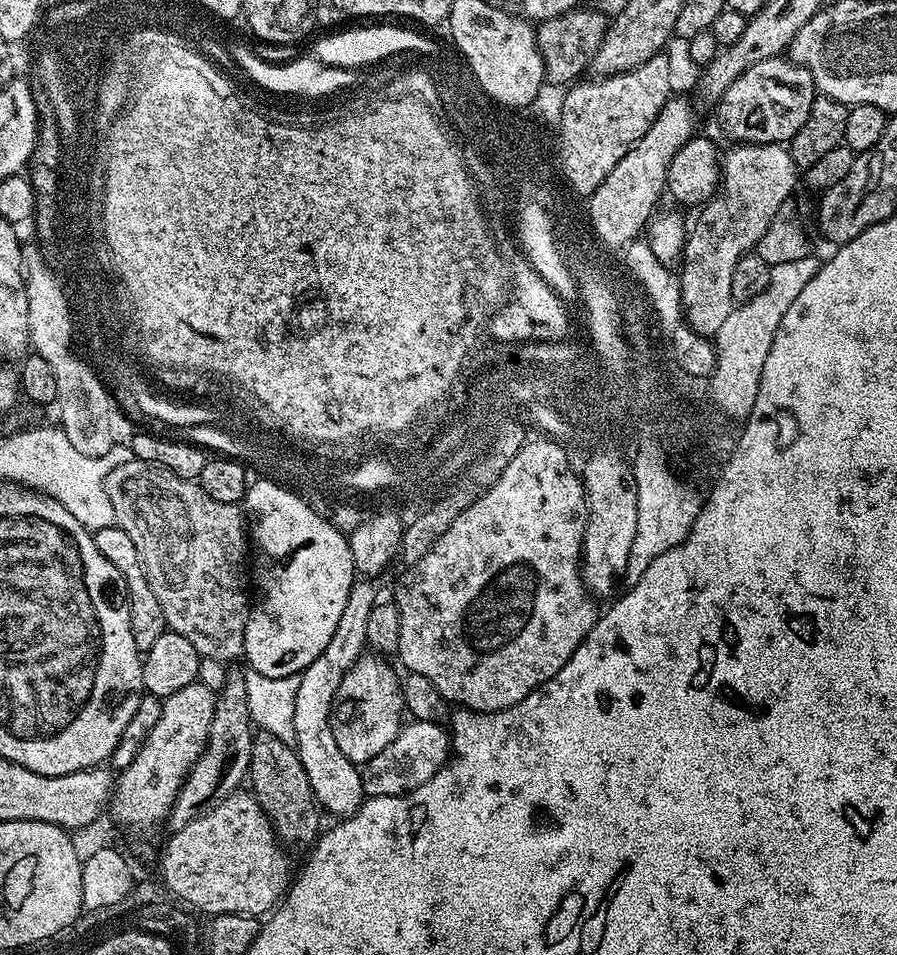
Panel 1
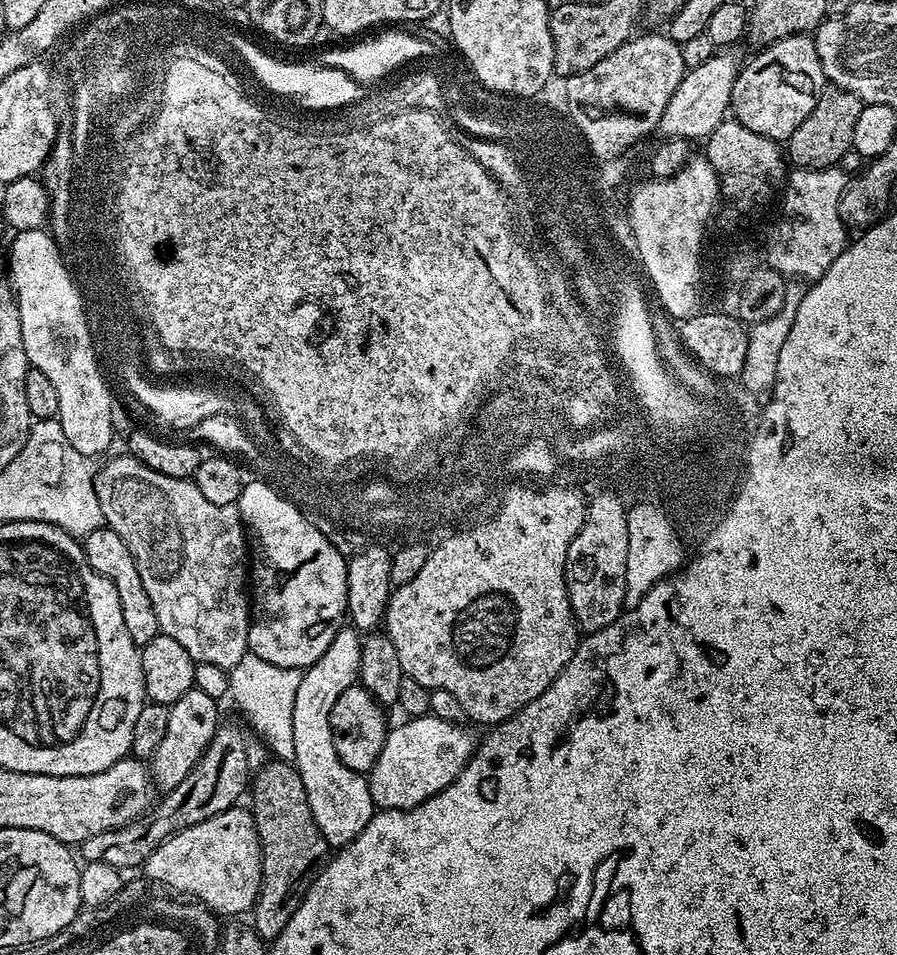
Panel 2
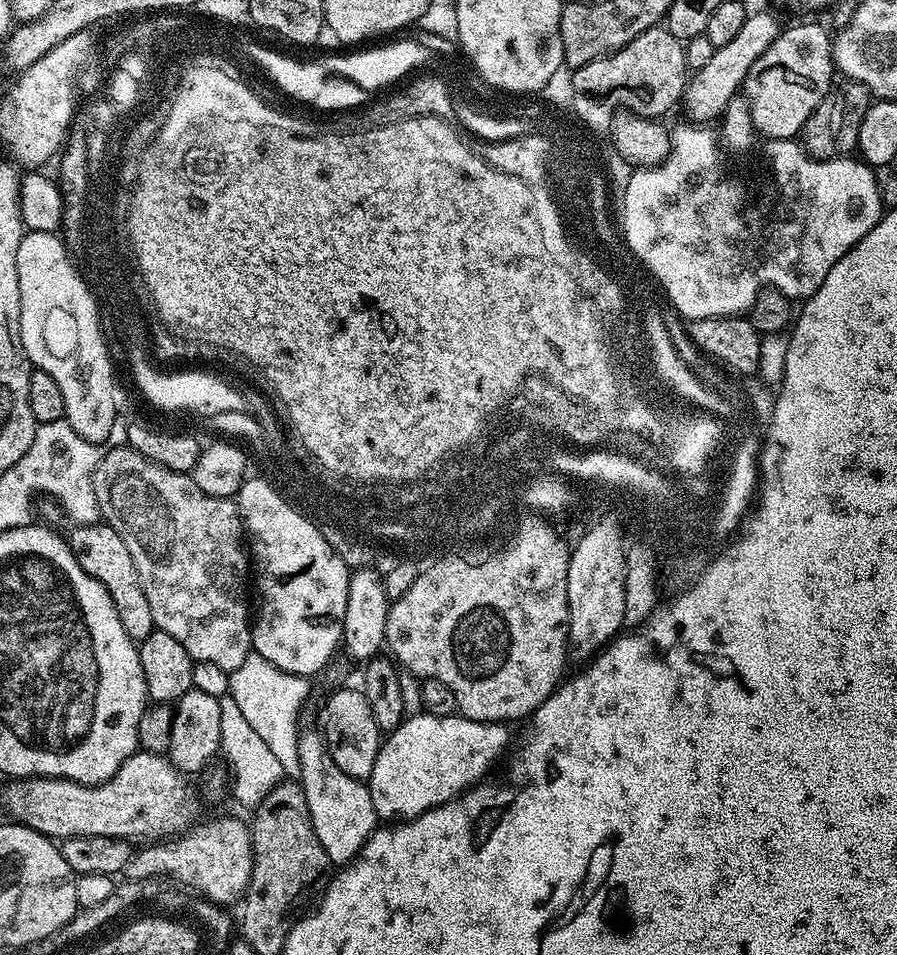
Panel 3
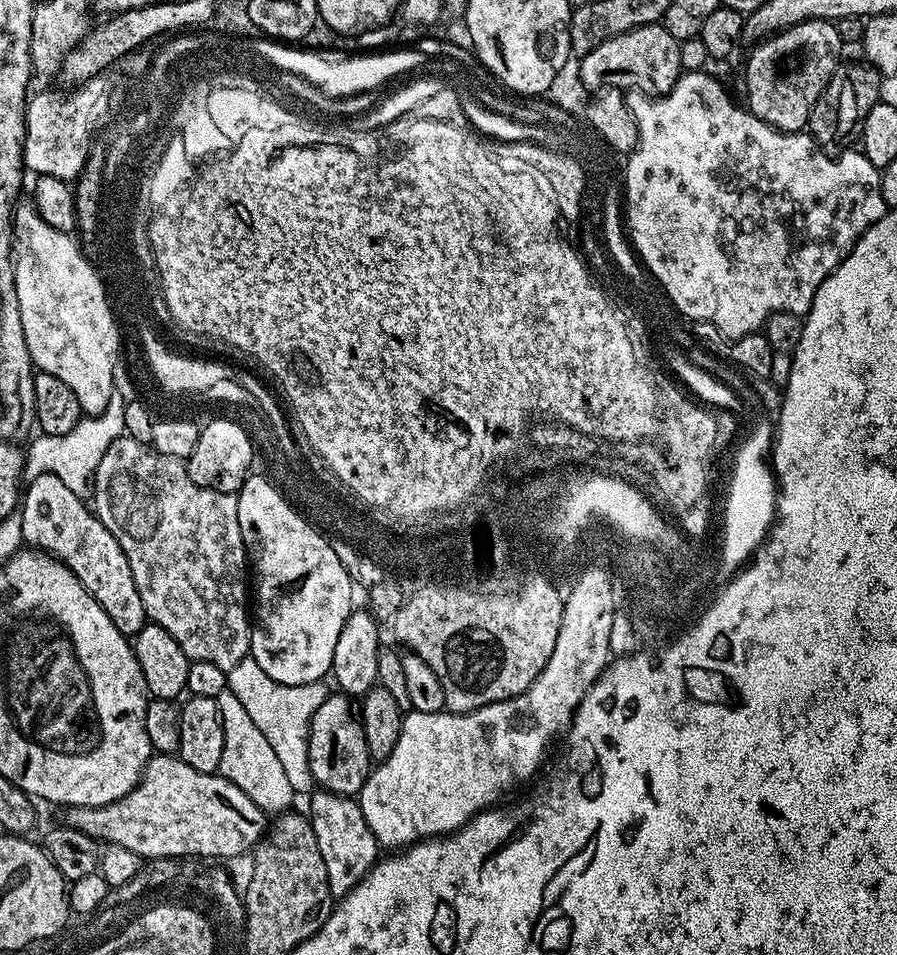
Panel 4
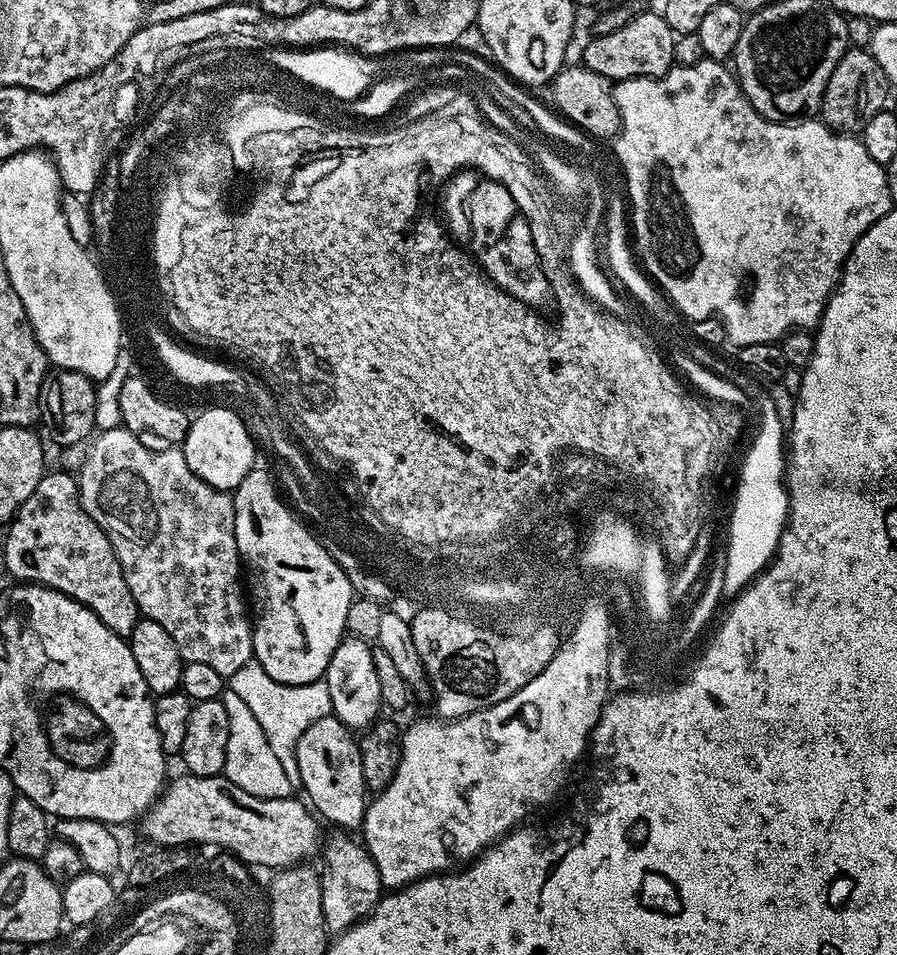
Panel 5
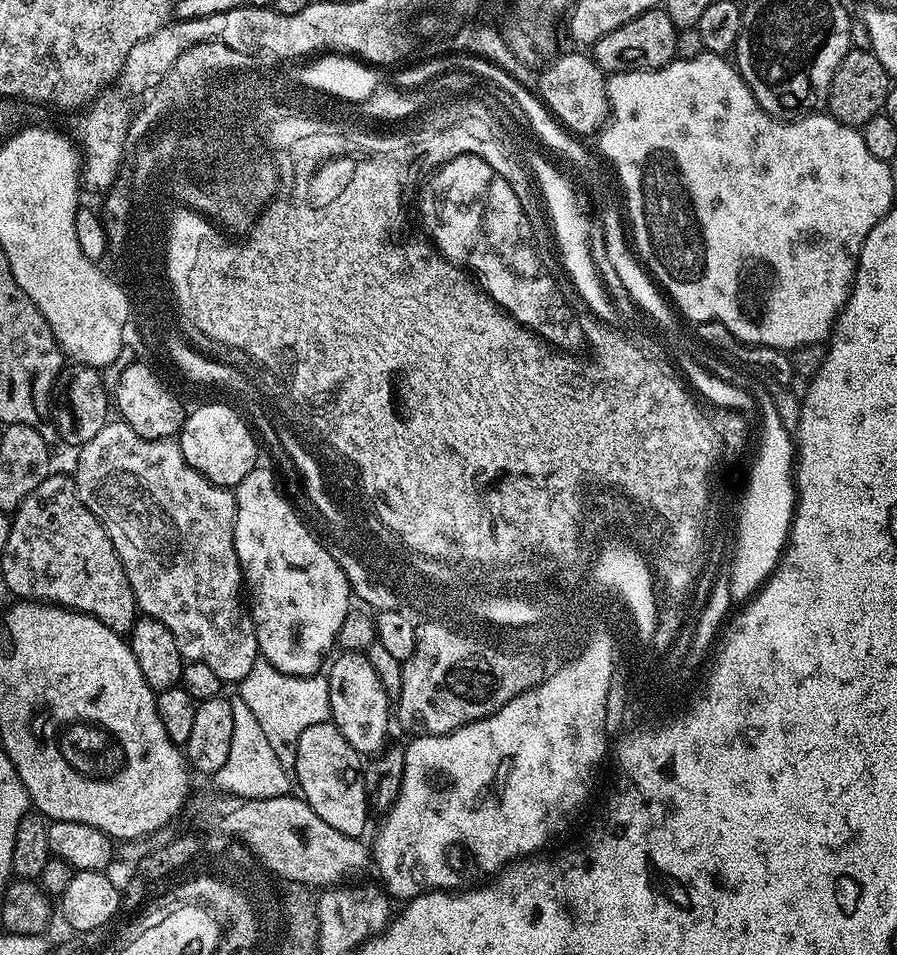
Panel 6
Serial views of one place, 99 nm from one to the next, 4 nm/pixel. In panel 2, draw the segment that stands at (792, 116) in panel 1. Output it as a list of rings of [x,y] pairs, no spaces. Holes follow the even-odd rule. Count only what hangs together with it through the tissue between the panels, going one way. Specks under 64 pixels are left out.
[[[811,35],[787,36],[761,47],[752,61],[741,67],[732,91],[731,115],[746,130],[762,134],[777,142],[786,142],[806,122],[806,114],[814,110],[814,102],[826,86],[822,62],[818,58],[815,39]]]

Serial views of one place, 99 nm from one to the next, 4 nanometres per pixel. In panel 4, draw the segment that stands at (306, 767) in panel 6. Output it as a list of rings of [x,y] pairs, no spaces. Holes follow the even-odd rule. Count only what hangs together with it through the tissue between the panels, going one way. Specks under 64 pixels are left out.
[[[329,694],[326,702],[322,702],[318,710],[314,710],[314,718],[308,731],[308,761],[313,781],[325,792],[355,797],[367,782],[370,761],[366,738],[362,734],[357,709],[349,697]]]

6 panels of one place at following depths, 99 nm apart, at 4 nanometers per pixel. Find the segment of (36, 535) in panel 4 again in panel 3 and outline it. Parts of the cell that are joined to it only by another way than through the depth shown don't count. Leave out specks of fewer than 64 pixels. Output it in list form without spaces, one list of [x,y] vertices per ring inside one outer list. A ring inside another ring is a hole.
[[[103,522],[82,524],[71,530],[73,532],[67,533],[66,539],[68,545],[72,547],[78,566],[82,566],[82,570],[86,570],[86,574],[90,574],[90,578],[102,582],[102,586],[106,588],[114,602],[114,610],[118,610],[118,618],[122,618],[122,630],[126,630],[129,638],[137,642],[145,640],[151,632],[157,631],[154,614],[150,614],[150,602],[146,602],[142,582],[138,582],[138,570],[134,570],[134,558],[130,558],[130,550],[126,550],[126,542],[122,542],[122,538],[118,538],[118,534],[113,528]]]

